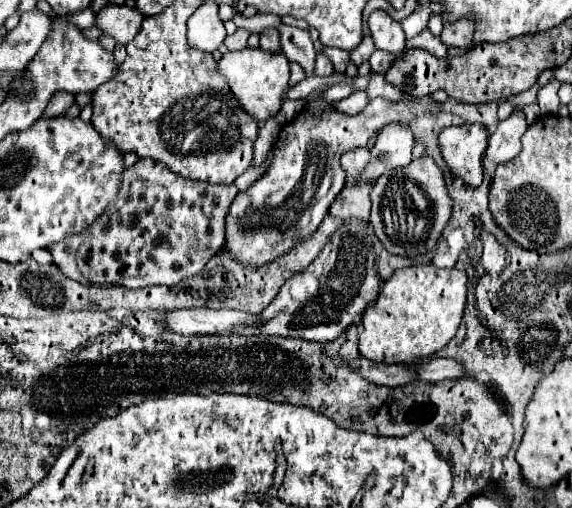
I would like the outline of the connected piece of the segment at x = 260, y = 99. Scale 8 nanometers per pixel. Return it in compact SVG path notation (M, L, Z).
M261 47L251 49L239 49L239 51L227 51L223 55L223 59L219 61L221 67L221 75L227 77L229 81L229 89L233 91L233 95L237 97L239 103L243 103L245 111L249 111L249 115L253 115L259 123L263 123L265 119L269 119L271 115L279 113L281 105L283 105L283 97L285 99L297 99L297 97L305 97L311 91L315 91L317 87L323 87L323 79L321 81L301 81L297 87L289 87L289 59L285 57L283 51L271 53L271 51L263 51Z

